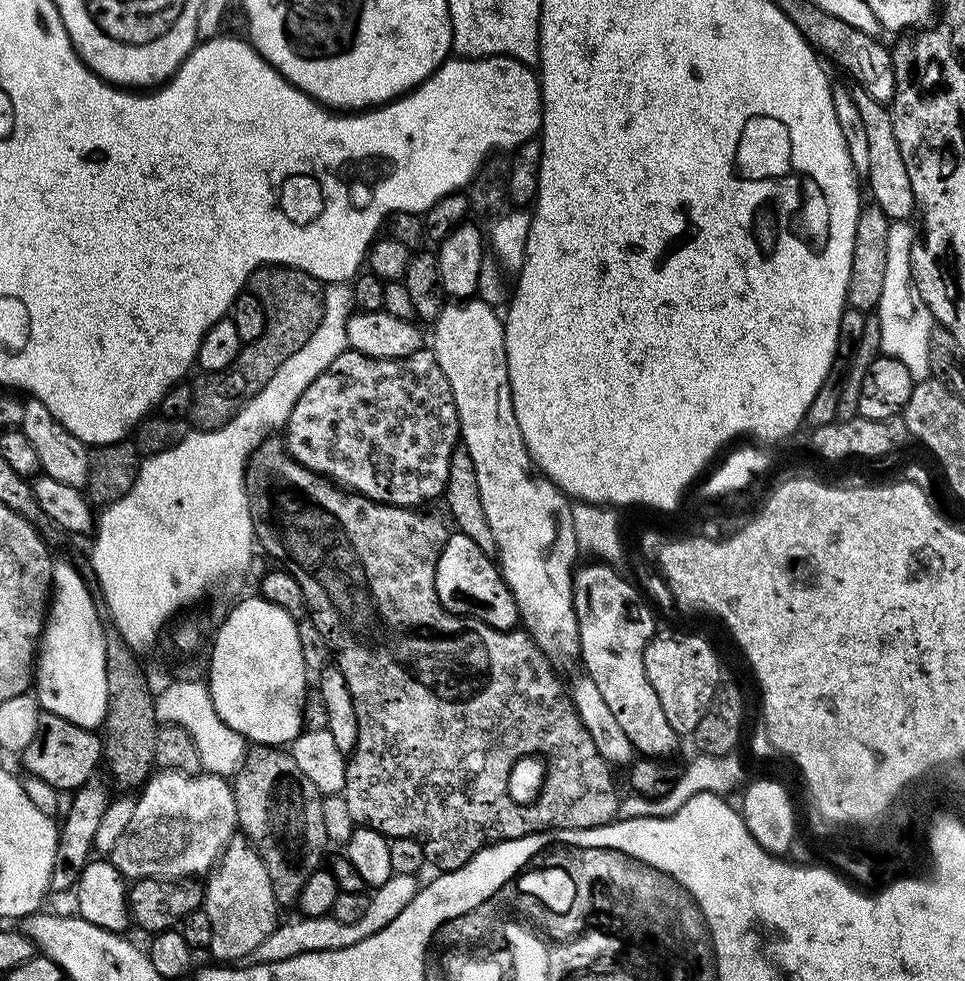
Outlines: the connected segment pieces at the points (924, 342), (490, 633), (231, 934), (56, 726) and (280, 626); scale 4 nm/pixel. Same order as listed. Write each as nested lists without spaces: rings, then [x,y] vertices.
[[[893,220],[886,241],[886,274],[882,285],[882,298],[878,315],[880,318],[880,351],[890,358],[898,358],[916,381],[930,376],[930,334],[934,321],[926,302],[922,302],[920,292],[912,277],[912,249],[914,228],[909,221]]]
[[[269,438],[260,443],[244,470],[252,525],[259,547],[261,544],[274,559],[281,560],[283,571],[298,578],[298,586],[302,586],[306,594],[308,616],[322,632],[335,667],[342,670],[342,678],[346,678],[346,686],[350,686],[354,714],[358,714],[358,742],[356,749],[347,757],[346,786],[342,795],[354,824],[373,828],[389,838],[414,838],[424,846],[424,859],[431,867],[433,864],[436,870],[452,872],[470,862],[476,852],[489,844],[499,844],[501,840],[517,840],[535,832],[550,832],[557,828],[586,830],[611,824],[617,819],[620,796],[612,781],[613,769],[604,761],[602,754],[598,754],[598,746],[594,746],[590,734],[586,734],[586,726],[582,726],[565,685],[564,688],[560,685],[552,669],[553,661],[523,630],[503,632],[481,620],[456,616],[440,605],[436,593],[436,563],[448,541],[449,525],[443,519],[440,521],[434,513],[424,512],[428,510],[395,508],[393,504],[379,504],[376,500],[347,491],[333,484],[327,476],[320,476],[302,466],[288,453],[285,441],[276,439]]]
[[[236,838],[225,848],[220,855],[220,862],[207,873],[204,884],[204,912],[210,914],[210,926],[214,926],[214,934],[210,934],[210,942],[207,951],[212,952],[213,961],[216,962],[240,962],[243,958],[251,957],[254,950],[275,930],[278,917],[278,905],[274,898],[274,886],[270,886],[270,874],[266,874],[266,862],[256,852],[255,848],[248,843],[247,839]]]
[[[41,711],[34,742],[24,748],[22,759],[25,770],[37,776],[41,785],[48,785],[64,794],[71,793],[81,788],[91,776],[97,775],[102,764],[102,740],[91,728],[74,726],[74,722],[58,718],[58,714]]]
[[[253,594],[249,600],[229,610],[228,617],[221,622],[212,640],[212,657],[208,660],[206,683],[214,702],[214,710],[218,710],[218,718],[222,718],[230,730],[253,745],[288,746],[305,731],[304,706],[310,696],[310,671],[302,658],[297,623],[297,620],[290,618],[290,614],[286,614],[286,610],[274,606],[274,602]]]

